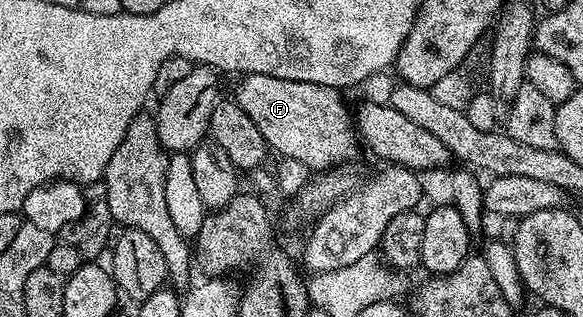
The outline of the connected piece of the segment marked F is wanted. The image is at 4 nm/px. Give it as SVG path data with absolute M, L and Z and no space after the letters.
M244 75L238 81L234 102L249 113L253 125L257 125L261 137L265 137L274 154L276 151L283 159L299 161L315 173L342 168L350 164L347 163L350 159L358 157L360 148L353 126L353 111L350 106L347 108L340 88L268 75Z

